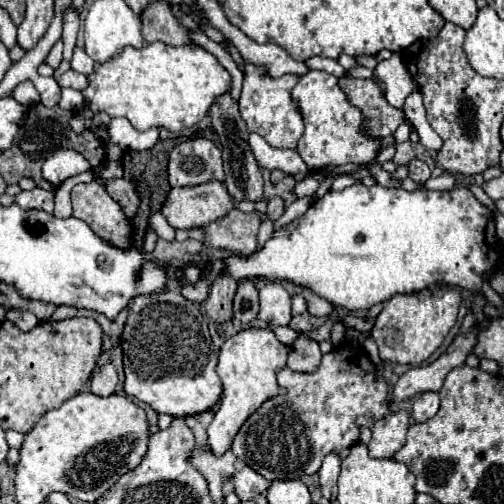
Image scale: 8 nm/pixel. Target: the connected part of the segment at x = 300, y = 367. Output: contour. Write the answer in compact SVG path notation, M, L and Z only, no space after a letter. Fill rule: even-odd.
M300 334L290 346L286 366L296 372L312 372L320 364L320 358L322 352L318 348L318 342L312 340L308 334Z

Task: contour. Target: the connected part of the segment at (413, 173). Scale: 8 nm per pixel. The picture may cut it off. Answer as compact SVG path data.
M412 160L410 164L408 164L408 170L410 170L410 178L414 180L414 182L426 182L428 178L430 178L430 168L426 166L426 162L422 162L422 160Z

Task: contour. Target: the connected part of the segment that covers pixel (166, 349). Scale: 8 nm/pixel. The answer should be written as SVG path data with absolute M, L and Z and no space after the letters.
M164 290L158 294L134 296L120 344L124 350L124 374L126 374L124 390L126 394L138 398L140 402L146 402L158 414L170 414L170 416L182 416L182 418L200 414L204 410L210 410L222 396L222 382L216 374L218 352L212 346L208 324L204 316L200 314L198 306L186 300L180 292Z

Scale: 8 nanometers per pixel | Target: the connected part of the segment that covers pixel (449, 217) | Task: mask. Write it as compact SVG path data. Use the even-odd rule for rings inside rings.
M354 184L348 186L340 192L336 190L328 190L320 200L314 200L314 204L308 208L308 212L300 218L296 218L294 222L286 224L282 230L276 230L272 234L272 238L264 244L264 248L260 248L258 252L254 252L250 258L244 256L232 256L228 260L224 260L226 264L226 272L232 274L236 280L244 280L244 278L268 278L268 280L290 280L294 284L306 286L310 290L314 290L318 296L326 298L330 304L336 306L344 306L346 310L368 310L378 302L386 302L388 298L392 298L394 294L408 294L408 292L420 292L428 286L460 286L472 292L480 292L482 288L482 272L496 268L498 262L502 258L502 242L496 236L496 228L494 228L494 216L492 212L482 206L468 188L458 186L456 190L450 192L434 192L434 190L414 190L414 192L406 192L404 188L382 188L378 184L374 184L372 188L364 186L364 184Z

